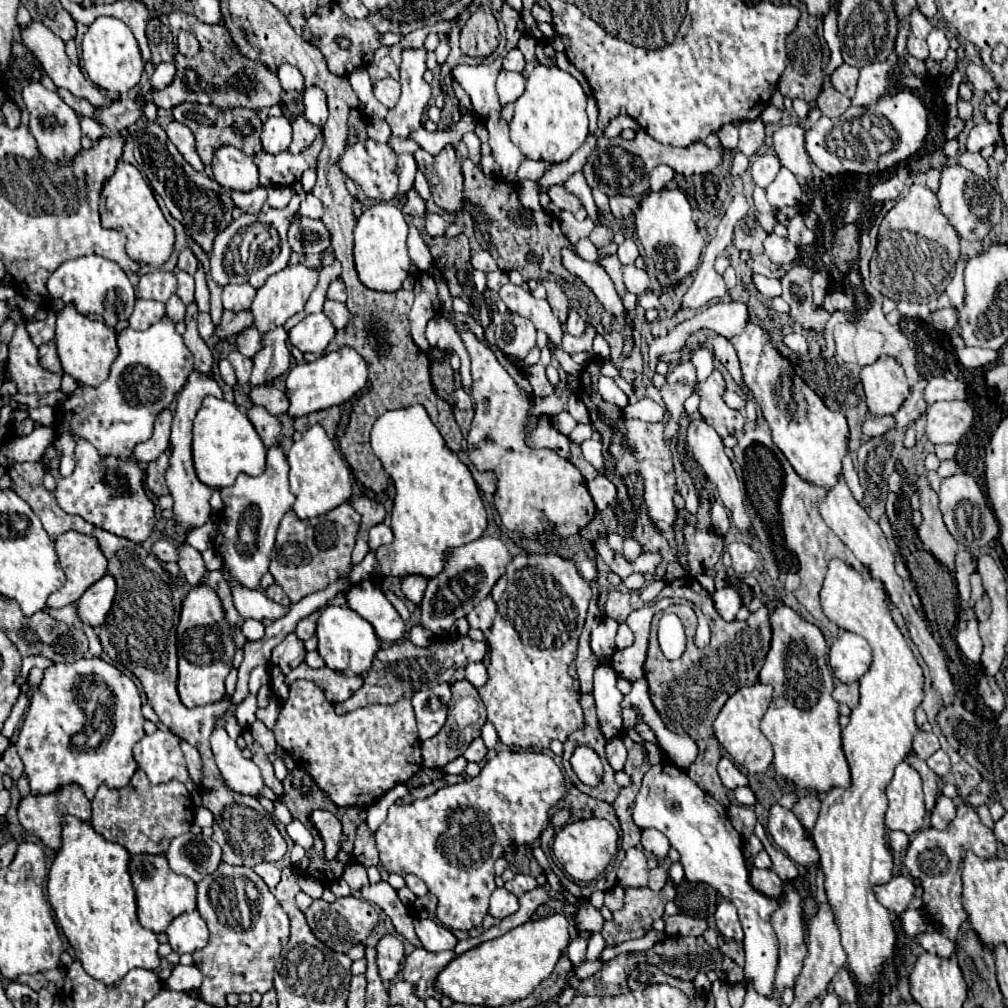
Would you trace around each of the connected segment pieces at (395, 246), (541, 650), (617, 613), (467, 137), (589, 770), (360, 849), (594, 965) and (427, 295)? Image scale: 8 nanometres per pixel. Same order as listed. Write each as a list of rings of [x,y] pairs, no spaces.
[[[375,203],[365,209],[355,225],[355,267],[359,279],[365,287],[373,291],[393,293],[401,289],[405,277],[409,275],[411,259],[407,255],[407,221],[403,213],[393,203]]]
[[[549,551],[545,555],[513,557],[507,565],[507,573],[495,583],[491,597],[497,603],[497,617],[487,633],[489,681],[479,689],[487,709],[487,721],[497,729],[499,741],[515,751],[549,751],[553,739],[565,741],[573,731],[585,727],[583,709],[579,705],[579,683],[569,675],[569,665],[575,661],[577,639],[593,597],[591,585],[579,575],[575,559]]]
[[[611,591],[611,593],[609,593],[609,599],[607,599],[607,605],[605,605],[605,614],[608,617],[615,617],[619,623],[623,623],[631,611],[641,609],[643,605],[647,605],[647,603],[643,603],[643,599],[641,599],[637,593],[621,593],[621,591]]]
[[[471,131],[471,133],[463,135],[463,141],[469,149],[469,159],[475,163],[475,167],[481,167],[481,141],[479,141],[479,137]]]
[[[587,747],[575,749],[575,753],[571,757],[571,767],[577,773],[577,777],[589,787],[595,787],[599,783],[599,779],[603,777],[603,765],[601,765],[599,757]]]
[[[361,823],[357,827],[353,857],[363,867],[377,867],[379,865],[379,851],[375,847],[375,839],[373,839],[373,833],[369,831],[367,823]]]
[[[597,959],[593,962],[584,961],[579,967],[576,968],[574,975],[580,980],[588,979],[597,973],[604,962],[601,959]]]
[[[419,273],[415,277],[413,293],[415,293],[415,303],[413,303],[413,309],[409,313],[411,337],[421,351],[427,351],[429,343],[425,339],[425,325],[429,323],[429,319],[433,319],[437,315],[435,307],[439,307],[437,285],[435,285],[433,277],[429,273]]]

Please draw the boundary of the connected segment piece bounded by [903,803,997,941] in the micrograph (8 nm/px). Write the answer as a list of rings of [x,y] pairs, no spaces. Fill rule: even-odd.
[[[959,803],[957,817],[949,823],[949,827],[943,831],[933,827],[919,831],[909,843],[909,849],[903,859],[907,871],[913,877],[921,879],[925,891],[923,893],[925,913],[929,913],[931,921],[935,921],[939,925],[939,931],[951,941],[957,941],[957,933],[967,919],[967,913],[961,905],[961,861],[967,851],[973,851],[981,859],[991,859],[997,853],[997,839],[993,831],[981,823],[977,811],[969,803]]]

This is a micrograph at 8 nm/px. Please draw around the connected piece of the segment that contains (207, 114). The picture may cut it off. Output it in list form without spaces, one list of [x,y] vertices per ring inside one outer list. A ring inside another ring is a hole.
[[[187,101],[173,109],[173,117],[175,117],[175,121],[185,123],[193,131],[195,141],[197,141],[197,153],[205,165],[211,163],[215,149],[219,149],[221,145],[233,145],[233,147],[245,151],[247,155],[261,151],[261,139],[259,139],[261,137],[261,119],[251,109],[235,107],[235,109],[221,111],[215,105],[201,105],[201,103]]]

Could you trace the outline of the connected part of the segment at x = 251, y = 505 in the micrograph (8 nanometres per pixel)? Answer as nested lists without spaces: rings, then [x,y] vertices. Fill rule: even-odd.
[[[275,445],[267,451],[267,469],[263,475],[239,475],[231,487],[221,489],[223,515],[219,521],[219,533],[215,537],[215,549],[221,553],[223,563],[231,575],[247,589],[257,589],[261,577],[267,573],[279,521],[295,503],[295,495],[289,491],[287,475],[287,457],[281,445]]]

